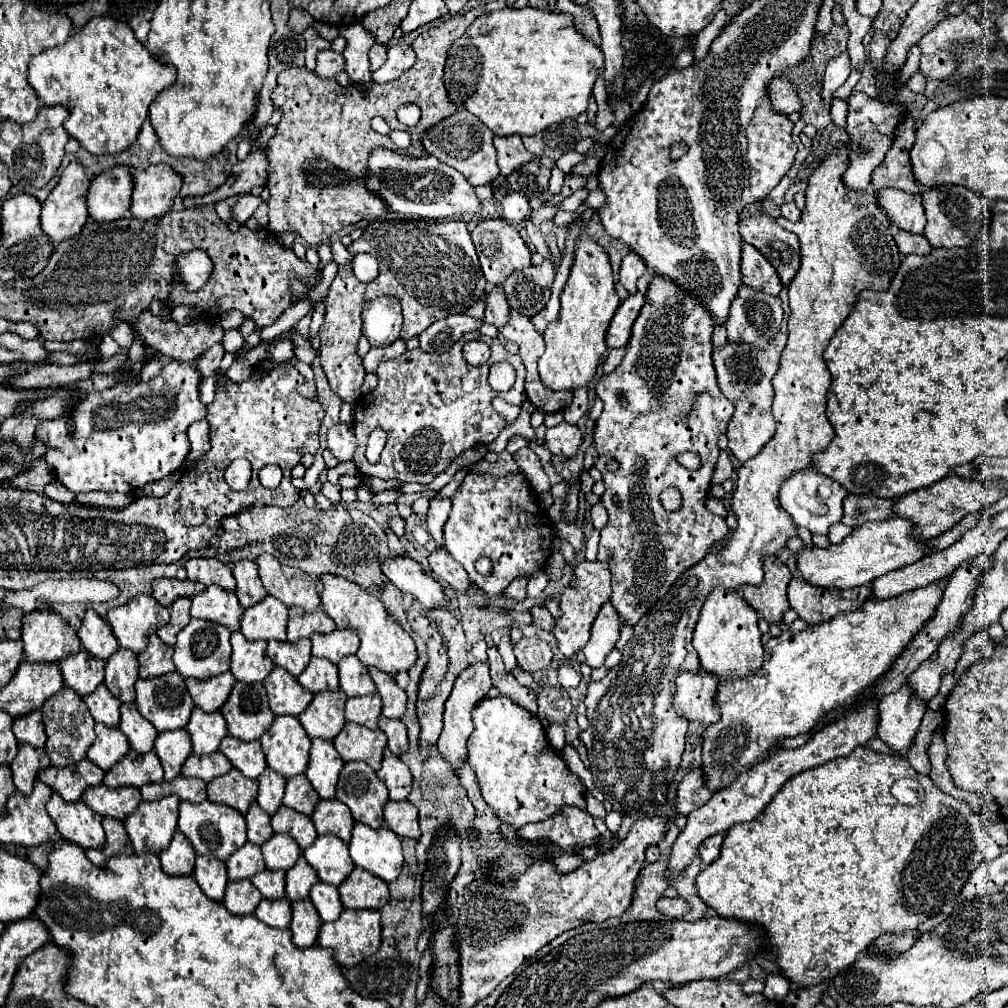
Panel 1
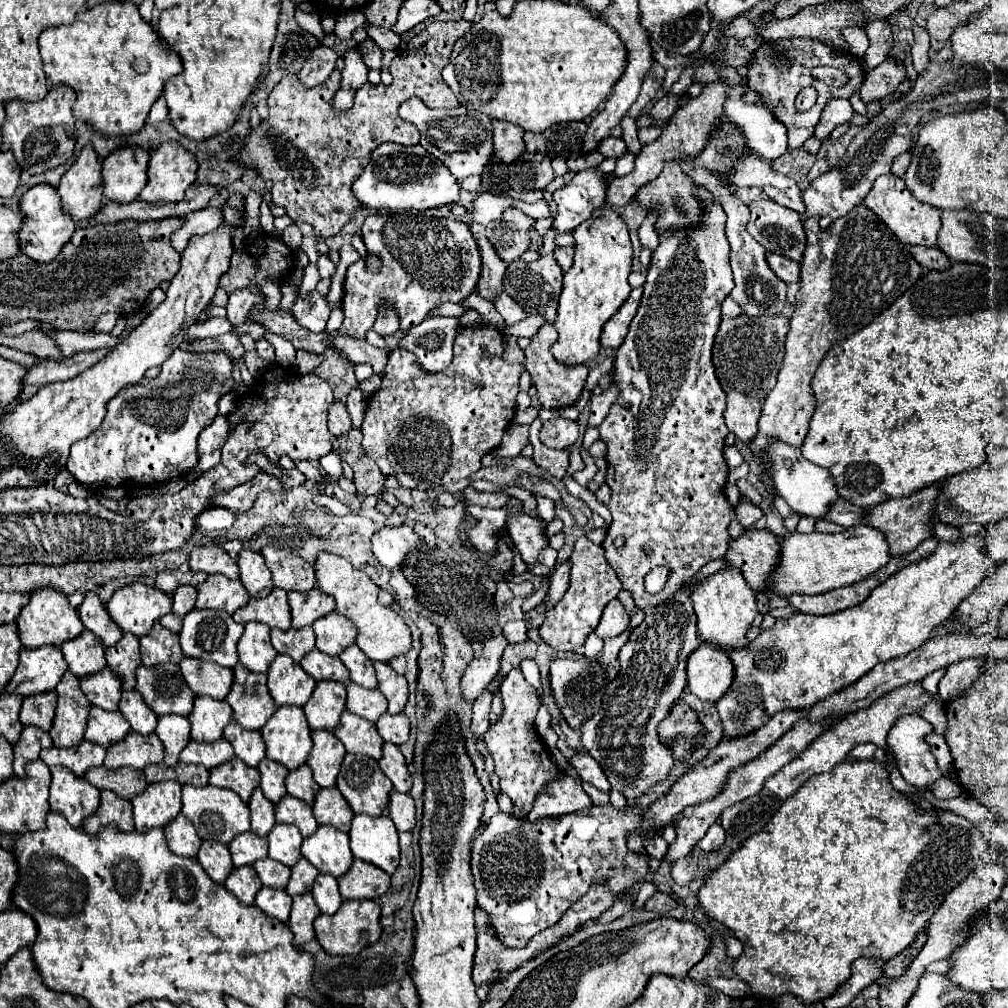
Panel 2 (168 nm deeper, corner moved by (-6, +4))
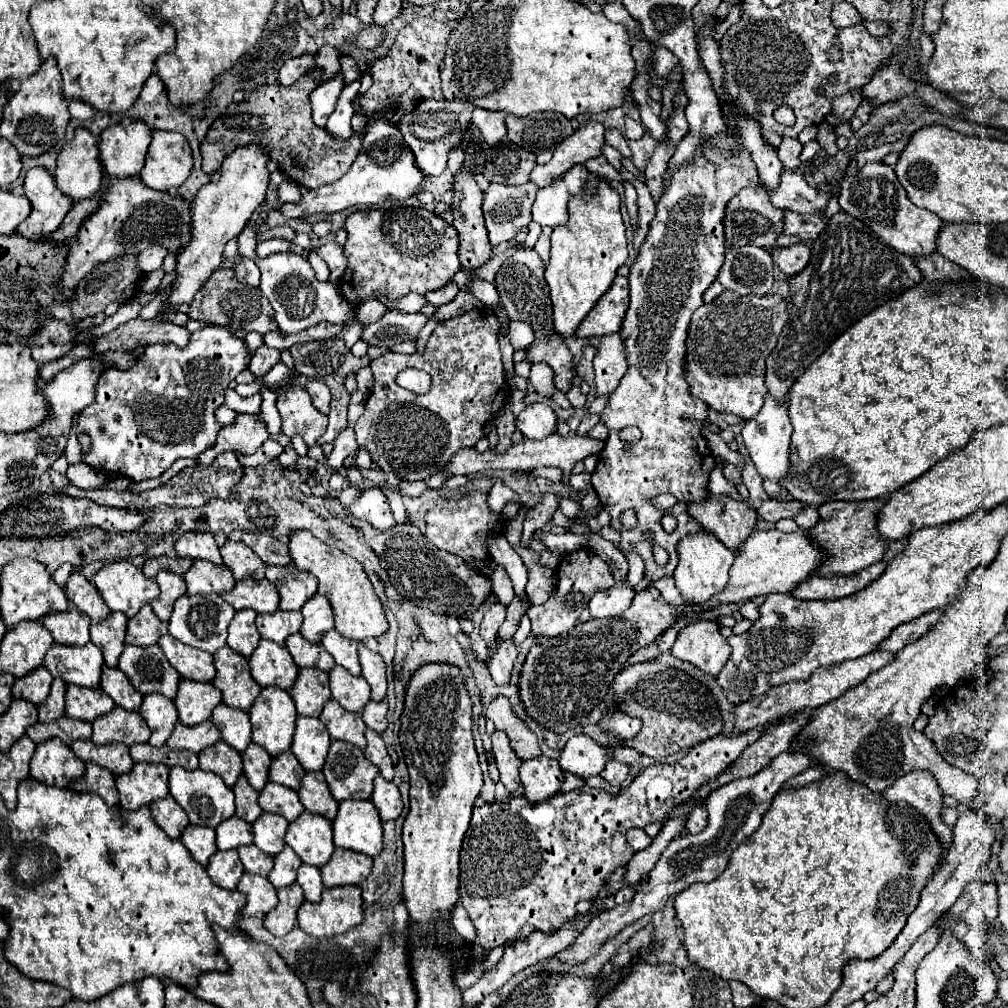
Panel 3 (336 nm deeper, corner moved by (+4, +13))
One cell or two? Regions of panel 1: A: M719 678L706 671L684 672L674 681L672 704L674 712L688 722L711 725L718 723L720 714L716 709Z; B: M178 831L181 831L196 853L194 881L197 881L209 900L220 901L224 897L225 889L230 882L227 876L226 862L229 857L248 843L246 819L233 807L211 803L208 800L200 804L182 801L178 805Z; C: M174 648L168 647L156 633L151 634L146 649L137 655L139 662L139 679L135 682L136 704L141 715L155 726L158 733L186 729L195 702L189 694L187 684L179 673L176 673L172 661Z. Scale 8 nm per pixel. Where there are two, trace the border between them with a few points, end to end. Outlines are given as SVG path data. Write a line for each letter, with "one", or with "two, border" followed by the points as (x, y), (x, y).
A: one
B: two, border (196, 856), (212, 856), (225, 862)
C: two, border (175, 672), (169, 671), (153, 678), (139, 678)

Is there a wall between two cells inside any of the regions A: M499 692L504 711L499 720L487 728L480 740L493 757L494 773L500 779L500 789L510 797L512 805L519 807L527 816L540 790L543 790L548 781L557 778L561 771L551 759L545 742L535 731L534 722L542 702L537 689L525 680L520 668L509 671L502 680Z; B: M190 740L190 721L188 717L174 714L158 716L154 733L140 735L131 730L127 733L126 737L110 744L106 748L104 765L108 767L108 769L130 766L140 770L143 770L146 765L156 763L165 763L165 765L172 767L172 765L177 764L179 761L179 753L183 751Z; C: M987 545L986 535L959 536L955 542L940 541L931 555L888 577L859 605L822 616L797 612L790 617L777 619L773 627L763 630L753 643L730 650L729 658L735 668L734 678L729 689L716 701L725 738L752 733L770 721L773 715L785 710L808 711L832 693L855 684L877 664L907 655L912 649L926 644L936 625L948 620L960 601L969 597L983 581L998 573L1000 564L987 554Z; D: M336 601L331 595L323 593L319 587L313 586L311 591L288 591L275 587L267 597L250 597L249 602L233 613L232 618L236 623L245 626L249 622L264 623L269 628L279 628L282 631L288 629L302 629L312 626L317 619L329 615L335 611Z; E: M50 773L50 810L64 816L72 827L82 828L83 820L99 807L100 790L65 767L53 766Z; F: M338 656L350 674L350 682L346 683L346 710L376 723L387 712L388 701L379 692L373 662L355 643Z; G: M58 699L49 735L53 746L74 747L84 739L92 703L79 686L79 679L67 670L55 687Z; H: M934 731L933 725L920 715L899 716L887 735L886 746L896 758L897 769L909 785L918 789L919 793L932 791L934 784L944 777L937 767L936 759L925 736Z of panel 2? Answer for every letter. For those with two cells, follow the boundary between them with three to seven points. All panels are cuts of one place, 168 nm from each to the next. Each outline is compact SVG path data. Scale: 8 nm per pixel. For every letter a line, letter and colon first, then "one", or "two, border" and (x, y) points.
A: one
B: two, border (154, 731), (154, 734), (163, 746), (162, 762)
C: one
D: two, border (287, 592), (286, 596), (292, 627)
E: one
F: two, border (350, 682), (355, 682), (367, 688), (377, 689)
G: one
H: one

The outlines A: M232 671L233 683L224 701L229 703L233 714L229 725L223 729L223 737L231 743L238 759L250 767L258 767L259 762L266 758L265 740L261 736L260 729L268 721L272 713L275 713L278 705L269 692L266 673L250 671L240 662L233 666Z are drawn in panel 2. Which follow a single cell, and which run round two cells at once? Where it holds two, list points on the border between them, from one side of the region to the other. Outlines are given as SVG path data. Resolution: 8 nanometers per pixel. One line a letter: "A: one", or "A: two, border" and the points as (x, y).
A: two, border (232, 720), (234, 719), (244, 728), (259, 730)

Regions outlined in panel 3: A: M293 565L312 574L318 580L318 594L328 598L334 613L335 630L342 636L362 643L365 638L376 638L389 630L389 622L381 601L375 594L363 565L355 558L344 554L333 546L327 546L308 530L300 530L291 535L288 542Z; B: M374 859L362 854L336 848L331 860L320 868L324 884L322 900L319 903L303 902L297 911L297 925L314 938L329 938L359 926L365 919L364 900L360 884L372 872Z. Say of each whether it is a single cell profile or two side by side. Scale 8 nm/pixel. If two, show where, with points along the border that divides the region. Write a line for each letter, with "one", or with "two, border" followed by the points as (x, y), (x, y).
A: one
B: two, border (359, 885), (348, 884), (325, 888)

